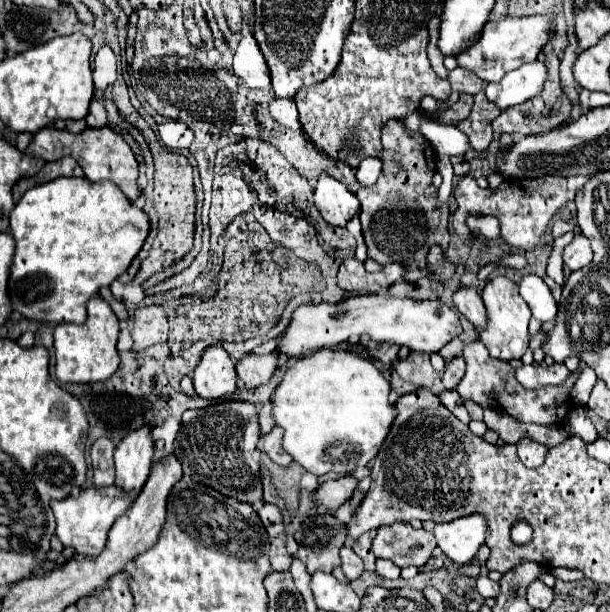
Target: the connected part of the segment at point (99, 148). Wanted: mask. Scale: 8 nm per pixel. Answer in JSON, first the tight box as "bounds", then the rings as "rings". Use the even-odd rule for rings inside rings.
{"bounds":[25,126,139,202],"rings":[[[53,126],[51,128],[41,128],[39,132],[33,134],[33,140],[27,146],[25,154],[27,156],[35,156],[35,158],[43,158],[45,162],[55,162],[55,160],[61,160],[65,156],[71,156],[83,168],[87,180],[91,180],[91,182],[111,180],[113,184],[119,186],[119,190],[131,202],[135,202],[137,196],[139,196],[139,188],[137,188],[139,164],[135,160],[135,154],[129,148],[129,144],[119,134],[115,134],[109,126],[103,126],[103,128],[87,128],[81,134],[71,134],[67,130],[57,130]]]}

